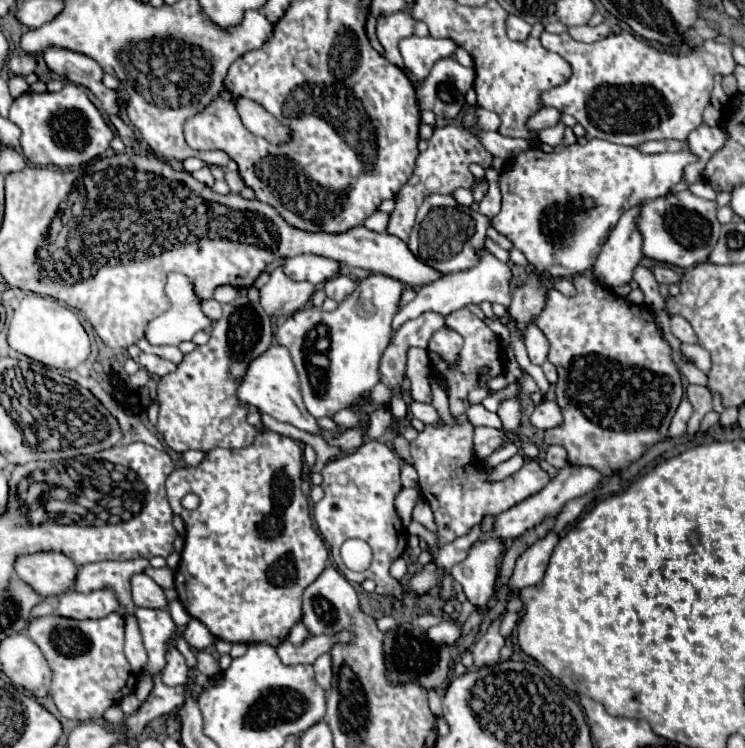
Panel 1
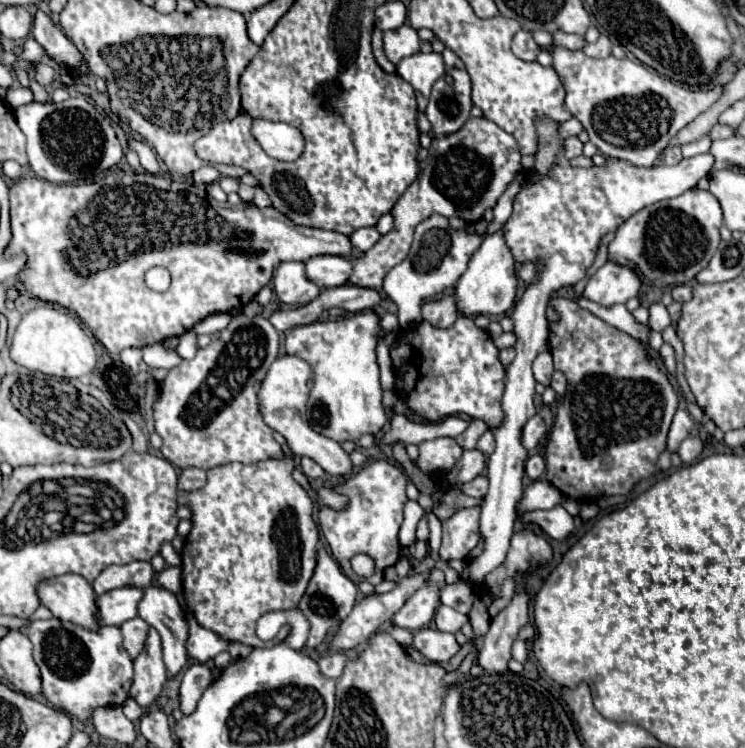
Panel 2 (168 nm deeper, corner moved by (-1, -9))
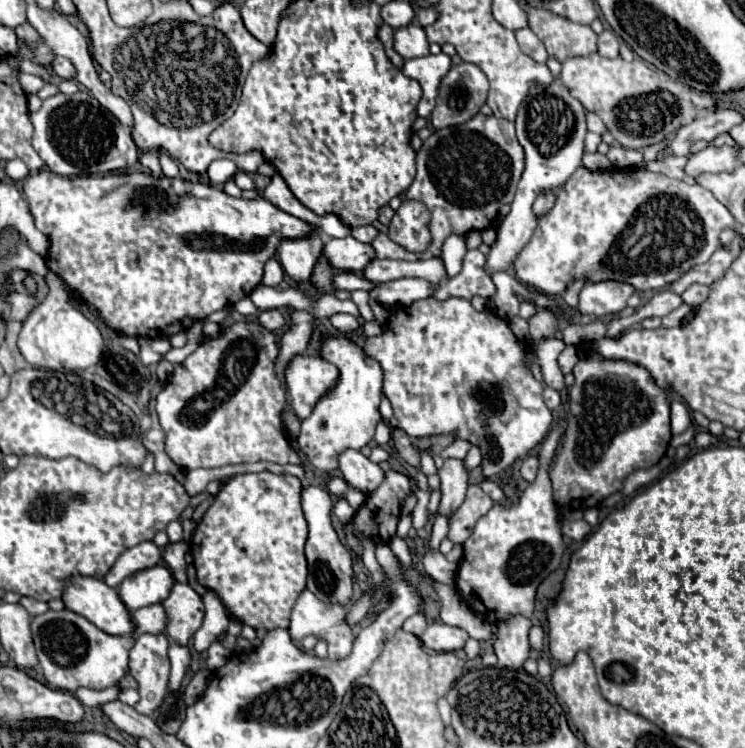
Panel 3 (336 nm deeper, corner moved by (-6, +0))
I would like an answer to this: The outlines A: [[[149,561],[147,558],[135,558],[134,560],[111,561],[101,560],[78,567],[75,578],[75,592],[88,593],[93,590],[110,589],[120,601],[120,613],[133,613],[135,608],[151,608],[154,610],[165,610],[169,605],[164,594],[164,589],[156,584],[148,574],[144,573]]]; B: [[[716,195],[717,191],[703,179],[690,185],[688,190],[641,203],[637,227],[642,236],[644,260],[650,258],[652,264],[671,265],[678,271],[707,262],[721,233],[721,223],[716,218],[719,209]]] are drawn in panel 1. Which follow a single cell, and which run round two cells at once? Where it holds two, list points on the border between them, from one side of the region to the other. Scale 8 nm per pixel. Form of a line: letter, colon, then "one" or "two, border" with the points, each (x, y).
A: two, border (143, 572), (136, 573), (130, 579), (130, 597), (135, 607)
B: two, border (688, 190), (701, 197), (715, 199)

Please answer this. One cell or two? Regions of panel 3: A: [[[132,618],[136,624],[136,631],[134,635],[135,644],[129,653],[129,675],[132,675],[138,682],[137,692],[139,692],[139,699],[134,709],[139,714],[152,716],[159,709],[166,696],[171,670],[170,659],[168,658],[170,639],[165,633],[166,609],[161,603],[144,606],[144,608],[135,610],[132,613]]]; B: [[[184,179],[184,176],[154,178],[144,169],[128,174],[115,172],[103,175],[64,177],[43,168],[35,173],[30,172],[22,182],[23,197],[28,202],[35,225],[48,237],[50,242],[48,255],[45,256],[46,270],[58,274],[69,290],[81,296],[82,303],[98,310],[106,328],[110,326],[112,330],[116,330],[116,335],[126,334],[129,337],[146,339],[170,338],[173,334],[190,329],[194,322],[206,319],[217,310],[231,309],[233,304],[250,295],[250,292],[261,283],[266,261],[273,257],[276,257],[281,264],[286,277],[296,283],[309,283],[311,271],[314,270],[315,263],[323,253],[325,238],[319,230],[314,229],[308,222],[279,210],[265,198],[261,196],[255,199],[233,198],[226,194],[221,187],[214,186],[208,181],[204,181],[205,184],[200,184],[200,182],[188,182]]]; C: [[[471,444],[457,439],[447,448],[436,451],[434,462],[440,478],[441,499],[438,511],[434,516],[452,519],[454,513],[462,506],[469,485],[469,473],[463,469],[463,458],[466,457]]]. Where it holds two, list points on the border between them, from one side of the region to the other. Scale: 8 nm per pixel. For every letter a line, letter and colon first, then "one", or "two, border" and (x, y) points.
A: two, border (164, 633), (139, 633), (135, 635)
B: two, border (314, 229), (309, 234), (301, 237), (284, 238), (277, 245), (276, 256)
C: two, border (438, 451), (438, 454), (444, 458), (462, 460)

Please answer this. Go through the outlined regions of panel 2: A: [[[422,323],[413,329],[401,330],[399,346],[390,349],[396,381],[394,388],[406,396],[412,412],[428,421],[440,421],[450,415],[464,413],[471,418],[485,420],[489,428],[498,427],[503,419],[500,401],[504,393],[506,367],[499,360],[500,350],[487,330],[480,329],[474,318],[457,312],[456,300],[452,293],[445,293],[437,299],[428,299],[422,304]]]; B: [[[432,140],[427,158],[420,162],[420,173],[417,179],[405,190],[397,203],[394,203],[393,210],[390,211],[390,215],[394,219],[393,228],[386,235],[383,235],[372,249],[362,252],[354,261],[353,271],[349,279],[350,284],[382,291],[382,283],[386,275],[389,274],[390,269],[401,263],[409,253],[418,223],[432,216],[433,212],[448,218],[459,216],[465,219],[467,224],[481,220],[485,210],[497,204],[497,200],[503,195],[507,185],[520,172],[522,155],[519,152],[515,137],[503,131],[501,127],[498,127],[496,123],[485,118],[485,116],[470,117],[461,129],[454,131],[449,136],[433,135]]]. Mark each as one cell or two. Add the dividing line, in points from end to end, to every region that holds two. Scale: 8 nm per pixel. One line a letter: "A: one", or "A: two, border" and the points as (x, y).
A: two, border (459, 314), (452, 325), (446, 328), (434, 326), (425, 320), (422, 321)
B: one

